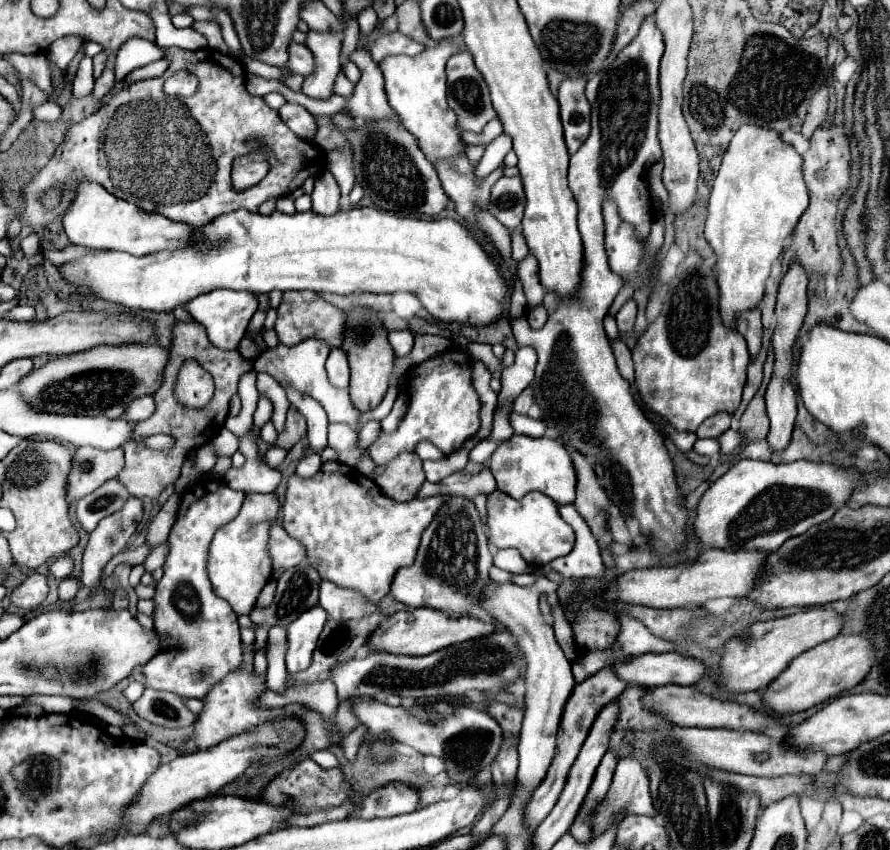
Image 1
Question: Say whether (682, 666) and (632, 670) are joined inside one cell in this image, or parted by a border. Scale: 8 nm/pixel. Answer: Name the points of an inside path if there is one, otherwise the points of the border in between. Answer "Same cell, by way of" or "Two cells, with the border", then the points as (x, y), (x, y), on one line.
Same cell, by way of (636, 666)

